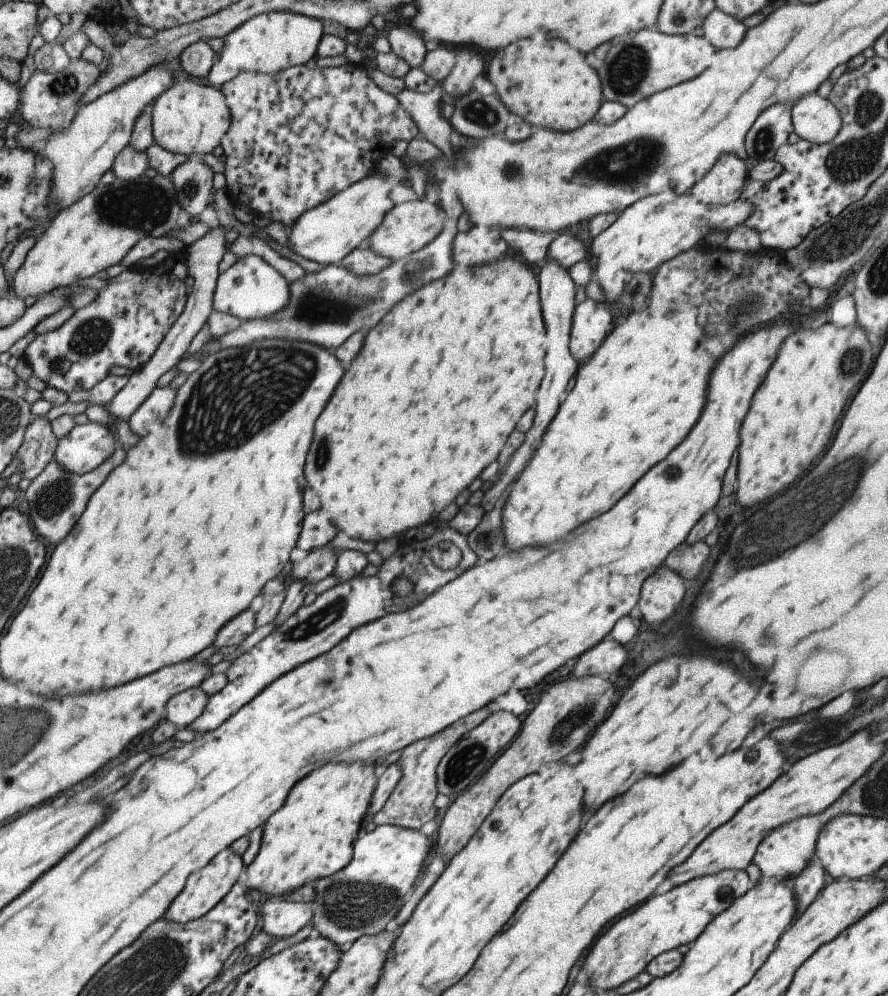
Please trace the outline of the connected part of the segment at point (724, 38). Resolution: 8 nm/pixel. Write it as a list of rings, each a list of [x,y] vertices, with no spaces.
[[[718,9],[707,14],[701,29],[705,38],[717,48],[735,48],[745,34],[745,26],[741,22]]]

